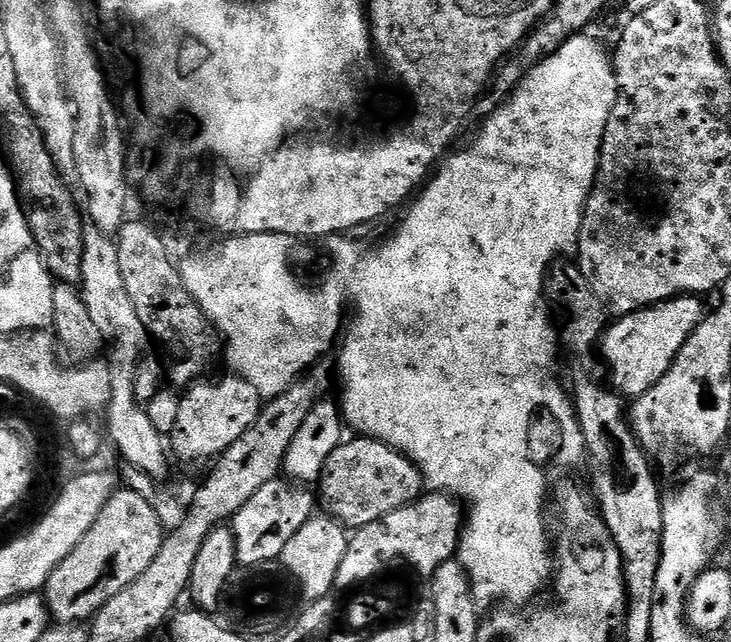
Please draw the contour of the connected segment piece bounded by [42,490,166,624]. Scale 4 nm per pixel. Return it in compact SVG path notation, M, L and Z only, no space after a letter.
M127 490L113 492L106 506L102 506L102 514L98 514L94 526L86 530L86 538L62 558L42 589L51 619L57 624L91 621L110 598L149 569L162 549L165 535L162 522L141 495Z

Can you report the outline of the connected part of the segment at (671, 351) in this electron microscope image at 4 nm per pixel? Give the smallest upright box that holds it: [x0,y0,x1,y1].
[602,294,706,398]

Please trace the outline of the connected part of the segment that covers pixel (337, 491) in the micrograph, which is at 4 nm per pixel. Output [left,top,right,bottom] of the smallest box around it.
[318,438,426,528]

